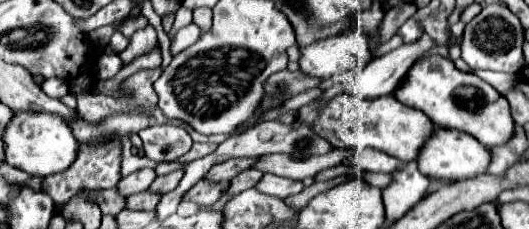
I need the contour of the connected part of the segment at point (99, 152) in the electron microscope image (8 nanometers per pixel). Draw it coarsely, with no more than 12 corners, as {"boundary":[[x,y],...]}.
{"boundary":[[117,142],[81,146],[73,166],[47,176],[57,204],[81,188],[113,188],[121,180]]}

